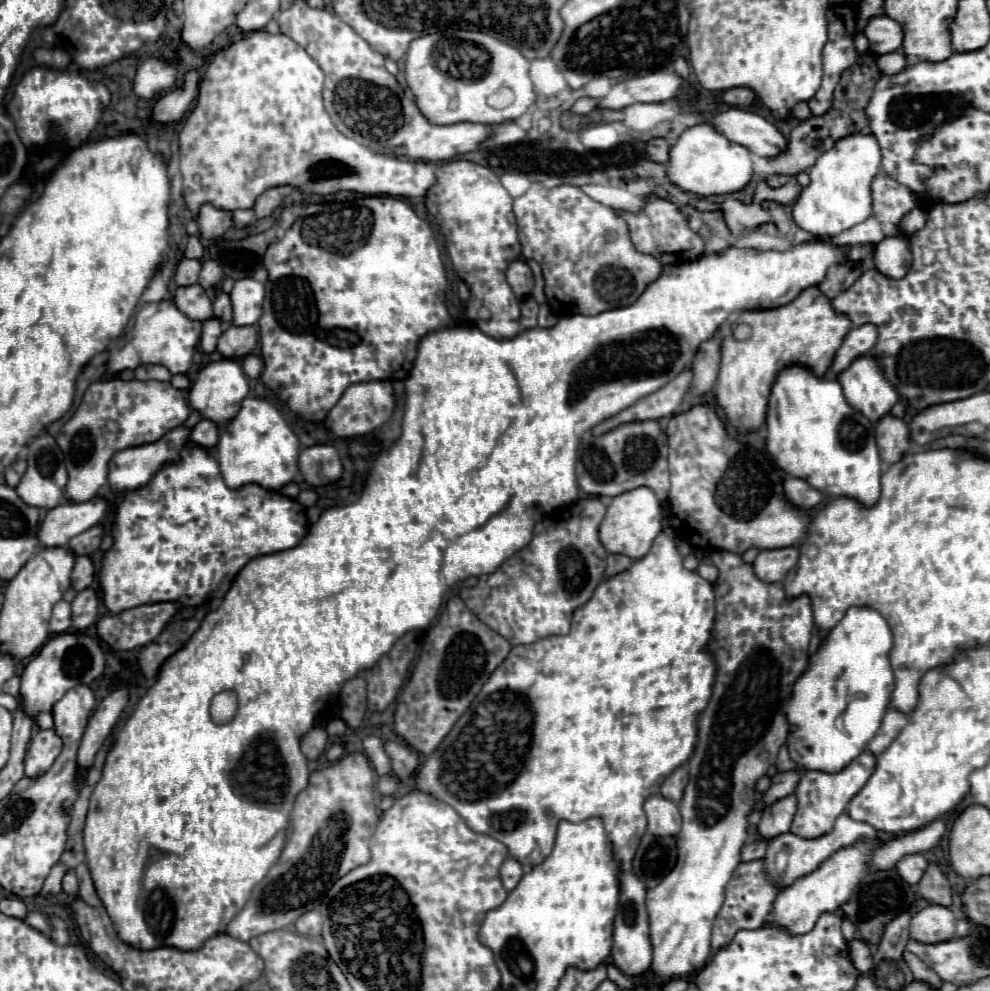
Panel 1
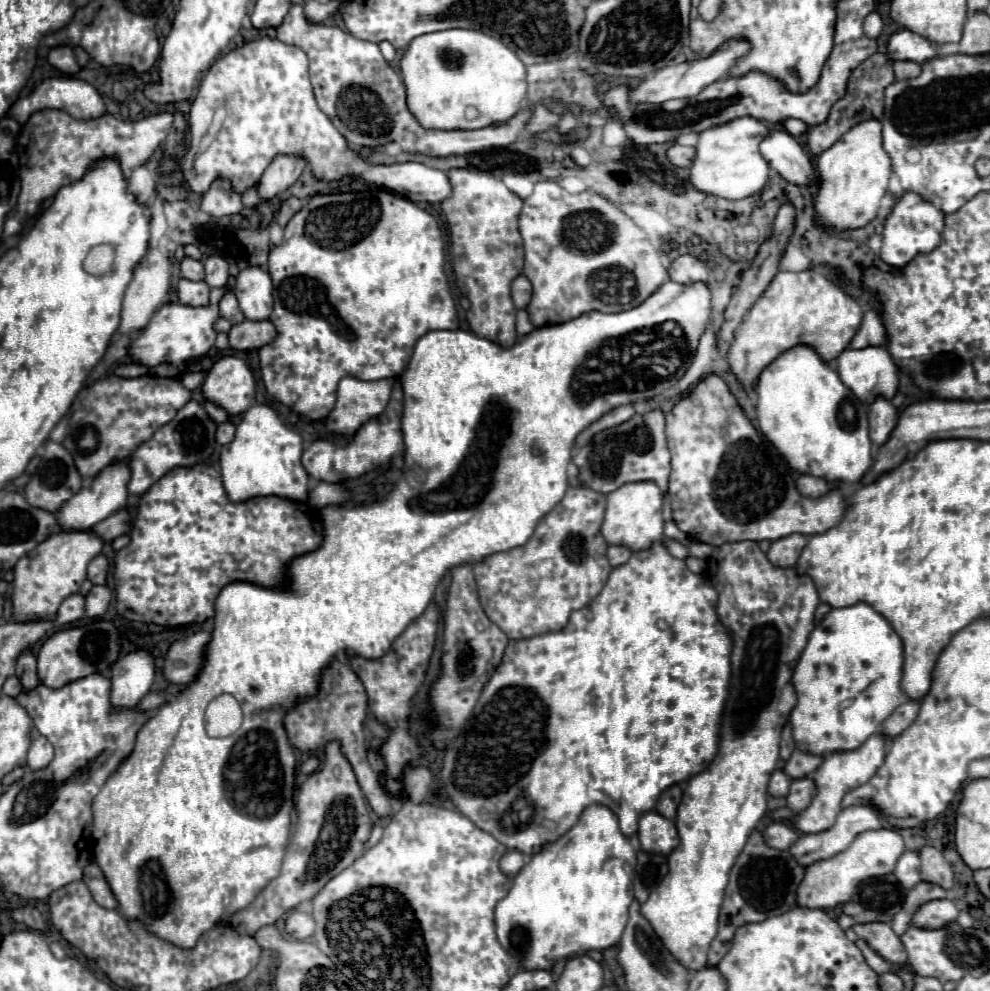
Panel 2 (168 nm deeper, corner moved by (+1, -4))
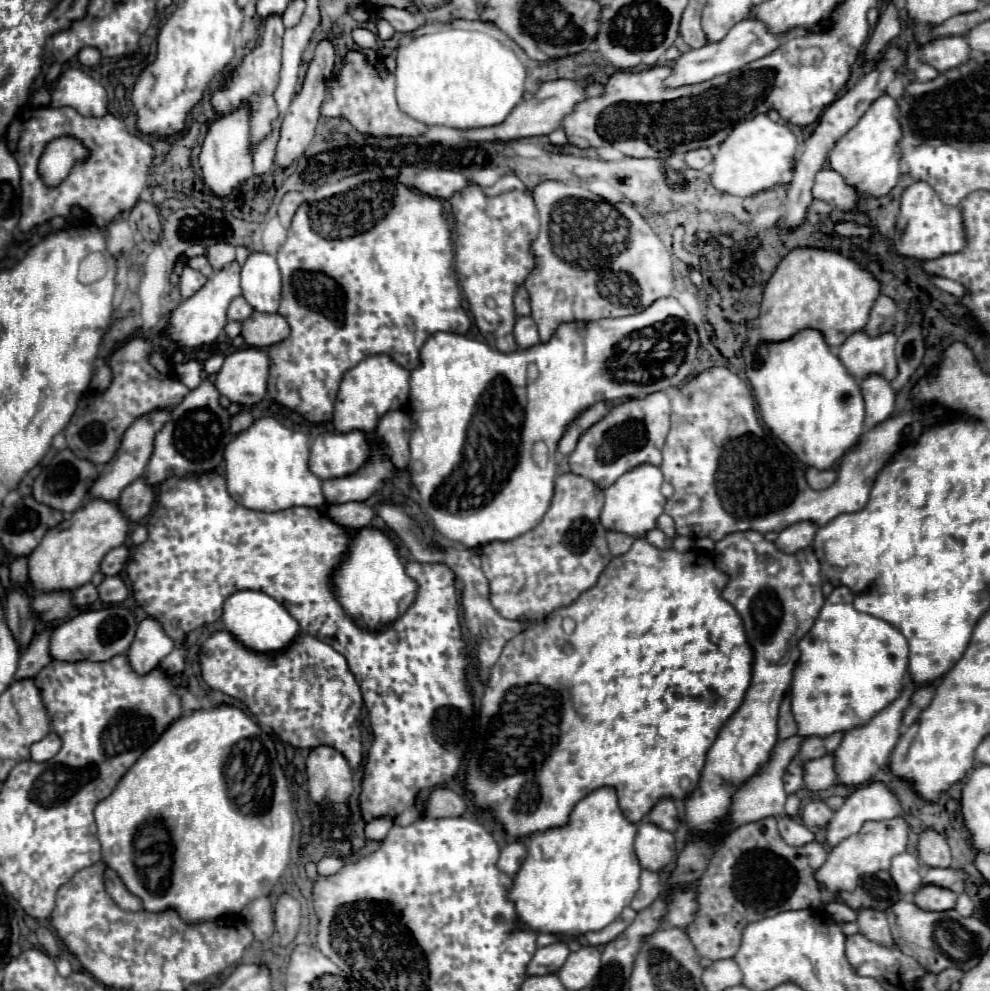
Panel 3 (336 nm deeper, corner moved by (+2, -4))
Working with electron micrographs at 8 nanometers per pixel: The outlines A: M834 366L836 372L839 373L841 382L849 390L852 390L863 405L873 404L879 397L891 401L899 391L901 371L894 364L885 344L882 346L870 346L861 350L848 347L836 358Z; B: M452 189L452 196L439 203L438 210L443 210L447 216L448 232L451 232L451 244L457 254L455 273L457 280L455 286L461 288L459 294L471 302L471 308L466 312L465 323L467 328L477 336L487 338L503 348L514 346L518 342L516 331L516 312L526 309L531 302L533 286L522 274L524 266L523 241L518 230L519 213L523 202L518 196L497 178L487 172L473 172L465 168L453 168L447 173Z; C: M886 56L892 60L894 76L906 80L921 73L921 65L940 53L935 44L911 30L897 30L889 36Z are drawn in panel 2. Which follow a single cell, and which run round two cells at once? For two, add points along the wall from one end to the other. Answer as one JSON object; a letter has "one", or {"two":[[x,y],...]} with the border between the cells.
{"A":"one","B":{"two":[[521,273],[511,281],[509,286],[512,303],[517,309]]},"C":{"two":[[892,61],[911,59],[920,65]]}}

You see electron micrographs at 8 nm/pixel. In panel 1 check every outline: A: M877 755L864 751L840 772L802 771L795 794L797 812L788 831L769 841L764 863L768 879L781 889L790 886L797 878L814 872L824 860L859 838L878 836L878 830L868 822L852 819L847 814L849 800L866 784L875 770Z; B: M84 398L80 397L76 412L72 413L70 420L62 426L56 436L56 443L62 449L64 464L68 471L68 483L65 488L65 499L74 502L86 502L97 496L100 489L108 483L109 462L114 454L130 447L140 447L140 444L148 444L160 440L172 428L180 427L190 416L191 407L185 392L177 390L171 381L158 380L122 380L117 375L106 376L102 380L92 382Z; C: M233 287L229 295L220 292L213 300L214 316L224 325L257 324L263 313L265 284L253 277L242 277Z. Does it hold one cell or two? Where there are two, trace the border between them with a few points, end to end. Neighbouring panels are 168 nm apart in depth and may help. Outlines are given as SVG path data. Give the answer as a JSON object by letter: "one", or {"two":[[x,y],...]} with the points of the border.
{"A":{"two":[[845,812],[835,820],[834,825],[829,831],[817,837],[802,837],[790,831]]},"B":"one","C":{"two":[[229,294],[232,308],[230,323]]}}

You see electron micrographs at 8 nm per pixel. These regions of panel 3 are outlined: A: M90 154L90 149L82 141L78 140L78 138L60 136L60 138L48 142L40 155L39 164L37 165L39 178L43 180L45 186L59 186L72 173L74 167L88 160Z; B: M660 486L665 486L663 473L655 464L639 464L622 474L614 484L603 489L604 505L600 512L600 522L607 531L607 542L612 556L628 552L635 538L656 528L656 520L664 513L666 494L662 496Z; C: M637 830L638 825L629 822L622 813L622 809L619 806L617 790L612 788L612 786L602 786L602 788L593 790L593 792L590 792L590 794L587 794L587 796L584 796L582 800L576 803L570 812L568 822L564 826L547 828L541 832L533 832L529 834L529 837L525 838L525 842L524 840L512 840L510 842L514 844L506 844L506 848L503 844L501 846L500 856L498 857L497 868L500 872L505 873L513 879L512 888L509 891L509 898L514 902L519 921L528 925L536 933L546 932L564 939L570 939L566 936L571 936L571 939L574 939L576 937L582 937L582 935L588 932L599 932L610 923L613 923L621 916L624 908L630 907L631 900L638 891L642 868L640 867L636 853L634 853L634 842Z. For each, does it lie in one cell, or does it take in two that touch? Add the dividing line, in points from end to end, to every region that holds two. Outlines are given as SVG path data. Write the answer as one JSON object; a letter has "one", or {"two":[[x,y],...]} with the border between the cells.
{"A":"one","B":{"two":[[607,531],[614,529],[629,533],[634,538]]},"C":{"two":[[525,841],[527,854],[514,878]]}}

